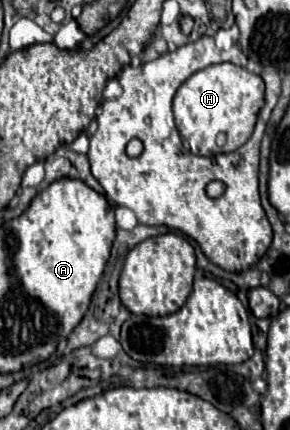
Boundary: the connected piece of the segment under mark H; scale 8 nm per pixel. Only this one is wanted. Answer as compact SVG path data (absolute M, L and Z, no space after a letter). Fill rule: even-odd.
M201 37L195 41L195 71L175 93L173 113L181 137L189 143L193 155L213 157L219 153L231 153L239 149L253 133L257 115L265 105L265 85L263 79L255 73L249 73L245 67L225 63L239 61L239 51L221 51L215 45L213 37ZM223 131L227 143L217 147L215 137Z

